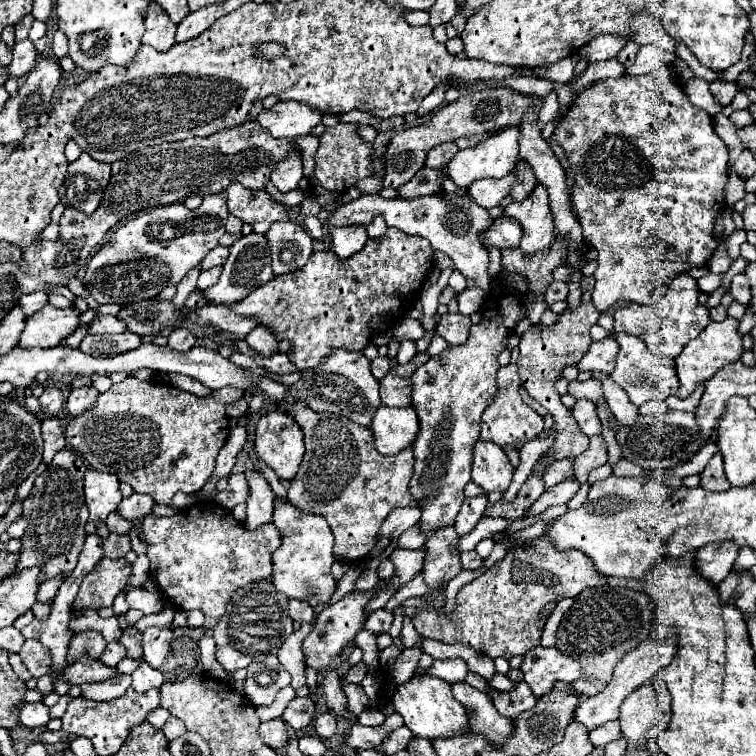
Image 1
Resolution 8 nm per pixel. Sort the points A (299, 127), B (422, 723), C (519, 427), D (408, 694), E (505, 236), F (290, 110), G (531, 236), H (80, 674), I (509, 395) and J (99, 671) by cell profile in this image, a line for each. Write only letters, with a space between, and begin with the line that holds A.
A F
B D
C I
E
G
H J

